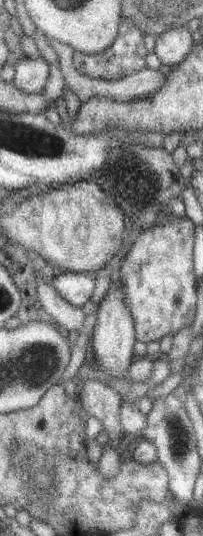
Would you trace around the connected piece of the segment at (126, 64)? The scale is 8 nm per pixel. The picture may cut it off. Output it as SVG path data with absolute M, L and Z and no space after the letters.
M122 17L118 25L117 36L109 48L97 54L72 52L73 67L85 77L97 77L105 81L119 79L127 74L146 67L143 37L133 20Z

